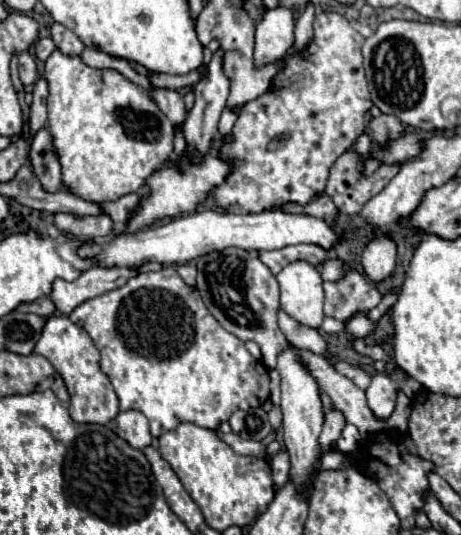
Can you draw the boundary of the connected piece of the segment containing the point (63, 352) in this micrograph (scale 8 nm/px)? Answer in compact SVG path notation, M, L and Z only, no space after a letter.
M53 315L47 319L45 329L41 333L41 341L37 341L35 345L35 353L47 357L63 377L71 395L69 415L73 421L107 425L119 413L119 399L113 391L113 385L99 369L97 347L93 345L89 333L85 333L85 329L81 329L79 325L73 325L69 317Z

